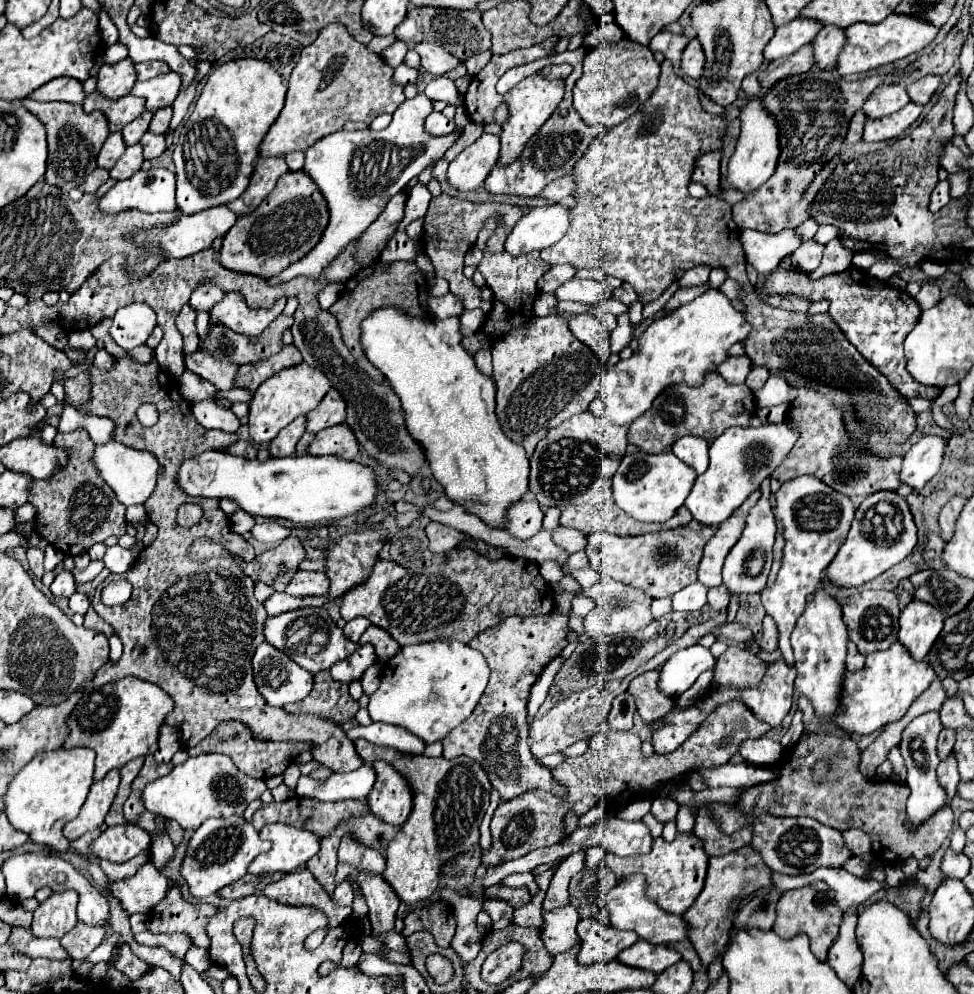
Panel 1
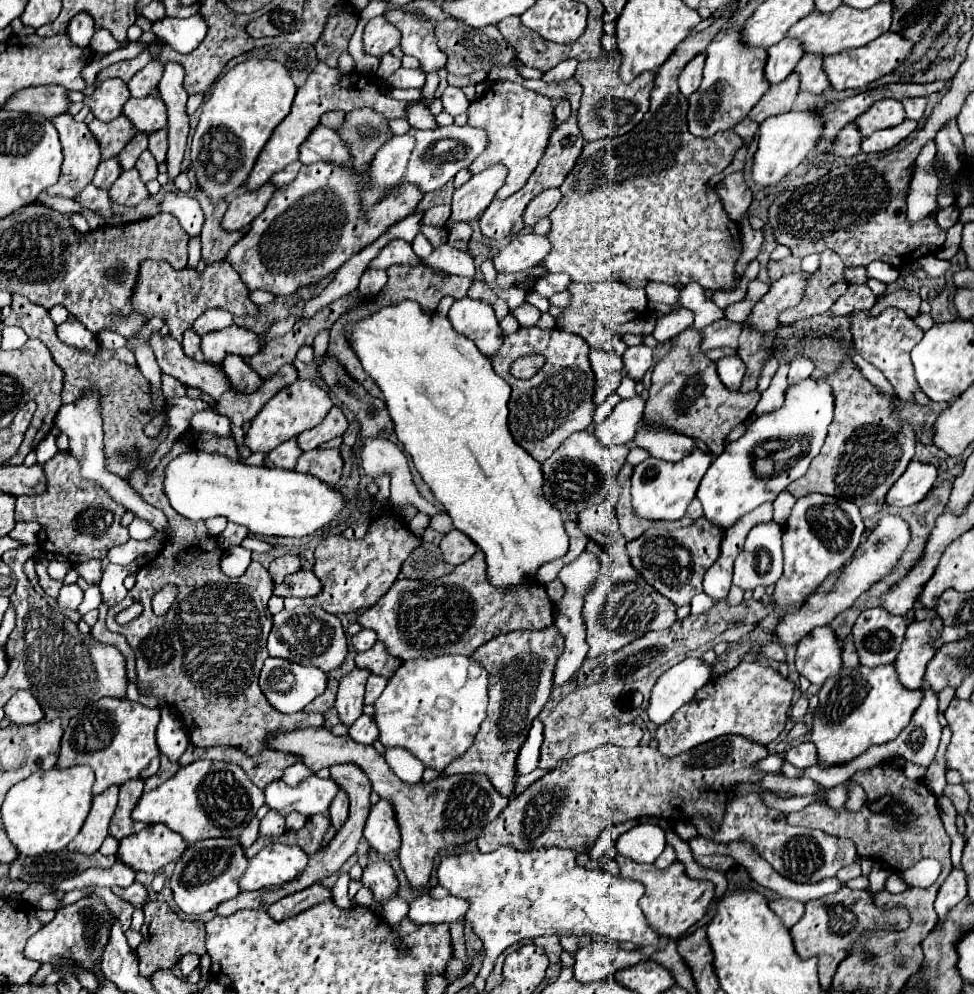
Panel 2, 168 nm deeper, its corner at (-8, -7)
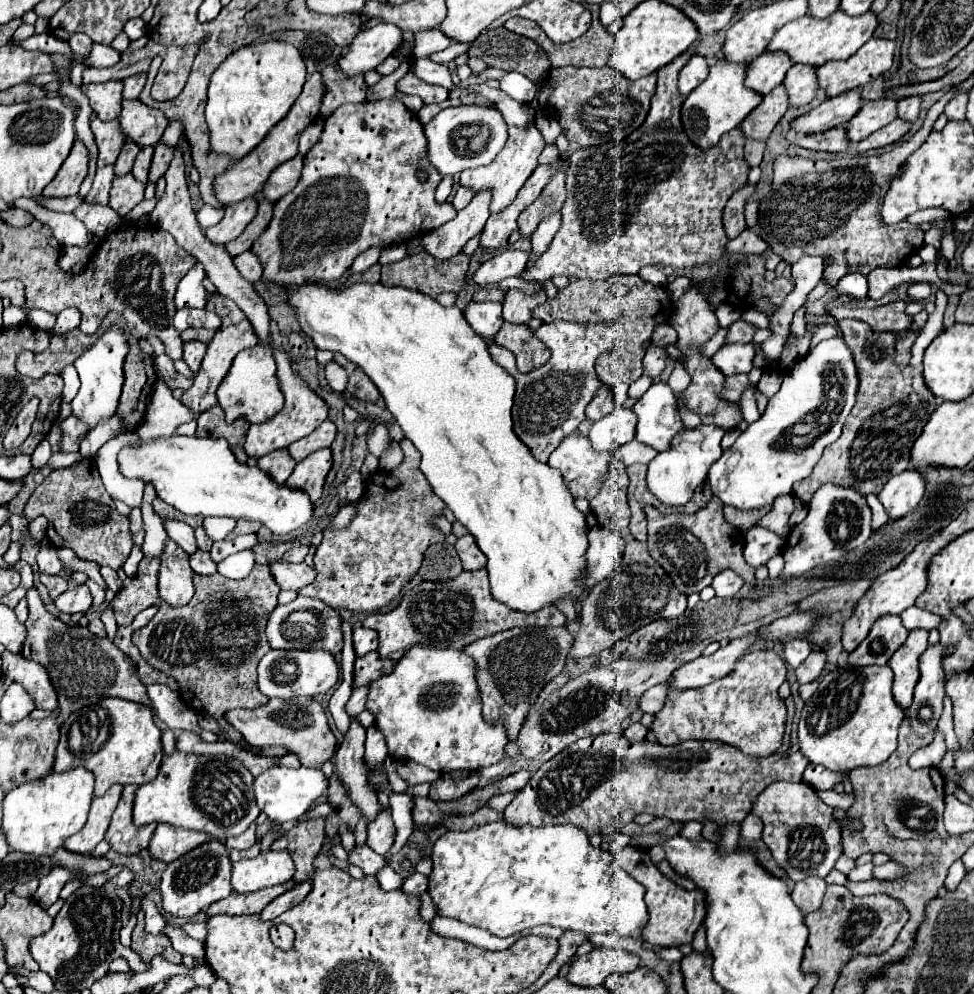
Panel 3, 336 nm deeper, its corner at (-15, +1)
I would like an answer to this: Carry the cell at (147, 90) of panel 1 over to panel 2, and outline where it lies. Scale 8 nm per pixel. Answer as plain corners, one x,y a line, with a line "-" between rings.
158,95
130,99
124,105
124,115
136,125
138,131
146,131
146,133
162,129
168,123
164,101

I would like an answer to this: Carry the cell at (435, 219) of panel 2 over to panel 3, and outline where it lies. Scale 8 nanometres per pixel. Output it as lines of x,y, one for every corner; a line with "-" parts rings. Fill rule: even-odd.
389,97
389,99
379,99
379,101
363,101
363,103
357,103
357,105
355,103
345,103
345,105
337,107
333,111
333,115
329,115
325,119
325,127
323,127
323,135
319,137
319,143
315,143
315,147
311,147
311,151
305,155
305,159
303,159
303,175
301,175
297,187
275,203
273,219
269,223
267,231
251,247
251,251
263,263
263,279
279,283
279,285
281,283
283,285
289,285
289,283
297,283
299,285
299,283
305,283
305,281
331,283
331,281
341,279
345,275
345,271
351,267
351,263
355,261
355,257
361,255
363,251
367,251
371,247
405,245
411,239
427,235
429,231
433,231
433,229
445,225
447,221
451,221
457,215
457,211
455,211
455,207
451,203
437,203
435,201
435,189
437,189
437,185
439,185
441,179
439,179
439,173
435,171
435,167
431,167
431,163
427,163
427,155
423,155
423,151
427,151
427,137
423,135
423,125
419,123
417,113
409,111
399,97
-
419,169
425,169
429,173
429,177
427,177
425,183
421,183
417,179
417,171

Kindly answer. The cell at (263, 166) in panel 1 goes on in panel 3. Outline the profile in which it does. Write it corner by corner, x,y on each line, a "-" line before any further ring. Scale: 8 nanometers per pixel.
243,199
239,203
233,203
225,209
225,217
221,223
217,223
215,227
205,229
205,237
215,243
215,245
227,245
231,243
235,237
239,237
243,233
243,229
249,225
249,221
255,217
257,213
257,201
255,199

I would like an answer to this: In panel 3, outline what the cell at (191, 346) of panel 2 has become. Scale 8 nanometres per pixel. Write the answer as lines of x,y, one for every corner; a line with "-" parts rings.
191,341
191,343
187,343
187,345
183,347
183,361
187,363
187,367
189,367
193,373
199,371
201,359
203,359
205,351
207,351
207,345
205,345
205,343
195,343
195,341

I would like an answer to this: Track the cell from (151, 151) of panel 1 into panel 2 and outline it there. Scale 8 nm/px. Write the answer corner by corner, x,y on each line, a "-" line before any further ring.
148,149
140,155
140,159
136,163
136,169
140,171
140,177
142,177
144,183
148,183
148,181
152,181
152,179
158,177
158,163
156,163
154,155

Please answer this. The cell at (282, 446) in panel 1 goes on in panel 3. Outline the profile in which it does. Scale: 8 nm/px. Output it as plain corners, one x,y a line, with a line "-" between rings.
279,449
279,451
271,451
265,457
261,457
257,461
257,467
261,471
267,471
275,483
285,483
295,467
295,461
291,459
287,449

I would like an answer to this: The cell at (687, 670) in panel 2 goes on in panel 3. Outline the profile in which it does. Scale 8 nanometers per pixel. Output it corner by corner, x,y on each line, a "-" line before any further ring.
661,683
661,685
647,689
639,699
639,711
651,713
651,715
657,713
665,703
665,695
667,695
667,683

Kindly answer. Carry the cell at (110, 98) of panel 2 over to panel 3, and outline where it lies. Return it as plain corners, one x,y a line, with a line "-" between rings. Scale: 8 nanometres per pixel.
107,81
101,85
83,85
81,91
89,97
93,111
101,121
113,121
121,113
121,81

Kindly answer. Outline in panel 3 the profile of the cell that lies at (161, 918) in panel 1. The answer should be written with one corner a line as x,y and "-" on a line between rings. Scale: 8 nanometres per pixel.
137,915
137,925
133,929
133,945
131,949
141,957
141,961
149,963
155,955
163,955
167,961
177,963
177,951
169,945
165,935
149,935
145,933
145,917

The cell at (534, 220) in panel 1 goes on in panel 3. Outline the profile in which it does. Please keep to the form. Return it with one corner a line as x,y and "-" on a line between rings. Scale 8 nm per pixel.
505,249
503,253
497,253
489,261
485,261
473,273
473,283
479,287
497,285
507,277
519,275
527,267
527,261
529,261
529,253
517,251
517,249

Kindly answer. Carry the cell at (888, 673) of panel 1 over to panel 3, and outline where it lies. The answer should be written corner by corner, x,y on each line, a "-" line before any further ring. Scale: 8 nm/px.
887,665
837,667
829,671
815,695
805,701
797,723
799,751
813,765
823,765
835,773
847,773
857,767
873,767
889,759
897,747
897,729
903,721
903,709
891,695
893,673

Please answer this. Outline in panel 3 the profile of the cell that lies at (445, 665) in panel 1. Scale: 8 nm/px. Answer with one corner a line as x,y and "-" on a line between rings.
421,645
411,647
411,649
407,651
407,655
403,655
403,659
397,661
395,669
393,669
389,675
385,675
385,677
381,677
381,679
377,679
375,683
369,685
369,697
367,697
365,709
373,713
373,717
375,717
375,727
383,733
385,743
387,743
387,747
389,747
389,755
395,757
397,761
411,759
411,761
415,761
415,763
419,763
419,765
425,765
425,767
433,769
433,771
449,773
449,771
479,771
479,769
483,769
483,767
489,767
489,765
499,763
499,761
505,757
505,747
507,747
507,743
509,743
507,731
501,729
501,725
503,725
501,721
497,721
497,725
493,725
493,723
487,723
487,721
483,719
483,715
481,715
481,697
479,697
479,689
477,689
477,681
475,681
475,661
473,661
467,653
463,653
463,651
459,651
459,649
431,649
431,647
421,647

